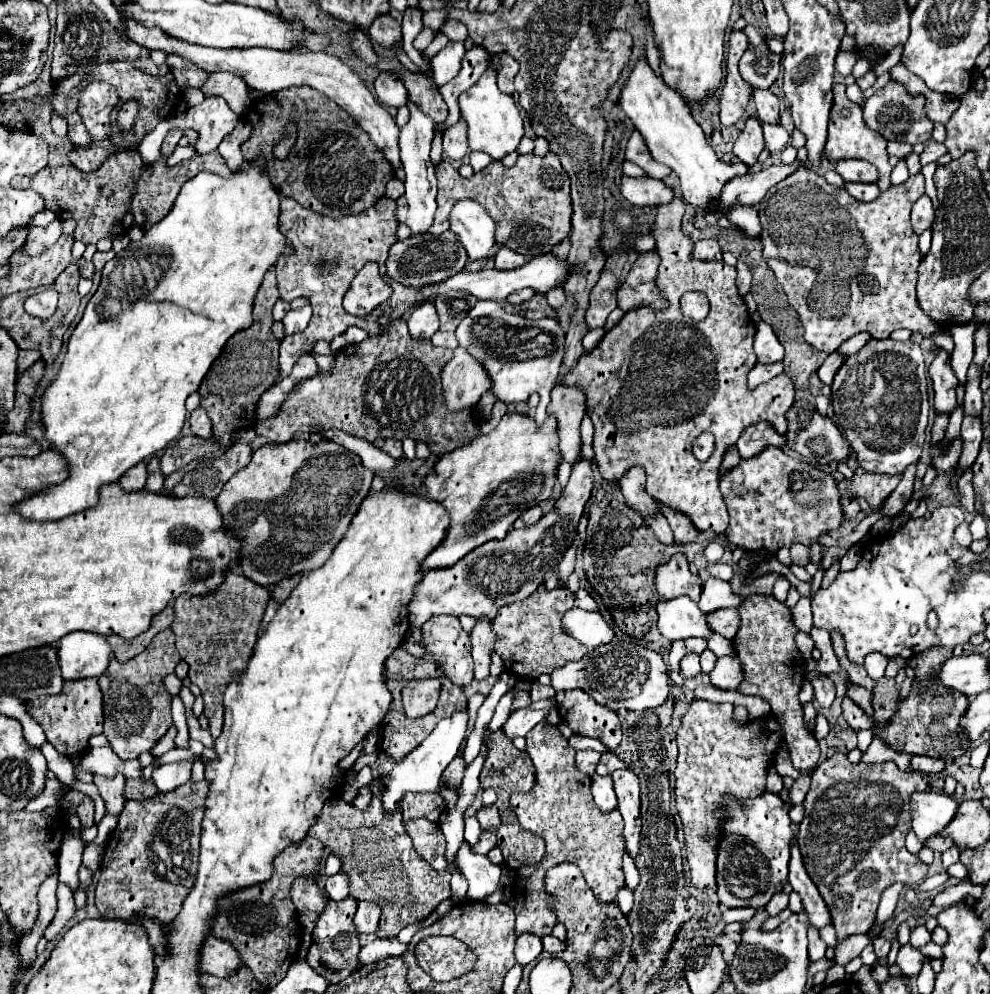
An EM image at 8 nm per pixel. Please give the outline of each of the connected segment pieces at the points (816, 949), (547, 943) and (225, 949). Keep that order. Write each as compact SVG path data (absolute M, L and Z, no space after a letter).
M809 925L809 927L807 927L807 933L809 933L809 957L811 957L811 961L823 959L827 945L825 945L825 941L819 937L819 929L813 927L813 925Z
M547 935L547 937L543 937L543 947L545 947L547 953L555 955L555 953L561 953L561 951L565 949L565 943L559 941L559 939L553 937L553 935Z
M211 935L211 937L207 937L207 941L201 949L199 965L205 973L211 973L215 977L229 977L239 969L239 965L243 965L243 959L231 943L221 941Z

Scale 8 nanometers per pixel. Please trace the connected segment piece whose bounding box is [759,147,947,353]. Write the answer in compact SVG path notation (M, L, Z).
M807 149L797 150L801 167L797 173L775 185L759 203L759 217L763 221L761 245L767 265L775 271L777 281L789 297L789 303L801 317L805 327L805 341L819 351L833 353L849 337L869 331L875 339L887 339L895 329L909 329L923 337L933 337L939 331L947 331L943 325L923 313L917 303L917 267L921 255L917 249L917 235L911 229L911 207L925 193L923 175L911 175L909 181L893 185L887 193L881 193L875 201L863 203L853 199L843 187L833 187L823 175L805 169Z

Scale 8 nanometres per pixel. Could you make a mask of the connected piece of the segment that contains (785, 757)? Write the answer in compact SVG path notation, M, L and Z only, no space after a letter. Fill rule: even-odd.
M781 747L775 755L774 766L780 776L788 776L796 780L799 777L799 772L793 767L789 751L786 747Z

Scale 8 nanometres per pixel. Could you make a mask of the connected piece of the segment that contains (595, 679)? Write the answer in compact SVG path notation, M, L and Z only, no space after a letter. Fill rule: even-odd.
M613 641L589 651L583 661L573 661L563 669L551 673L551 685L555 691L583 689L597 703L609 709L631 709L645 711L663 705L669 697L669 669L657 651L651 651L637 643Z

